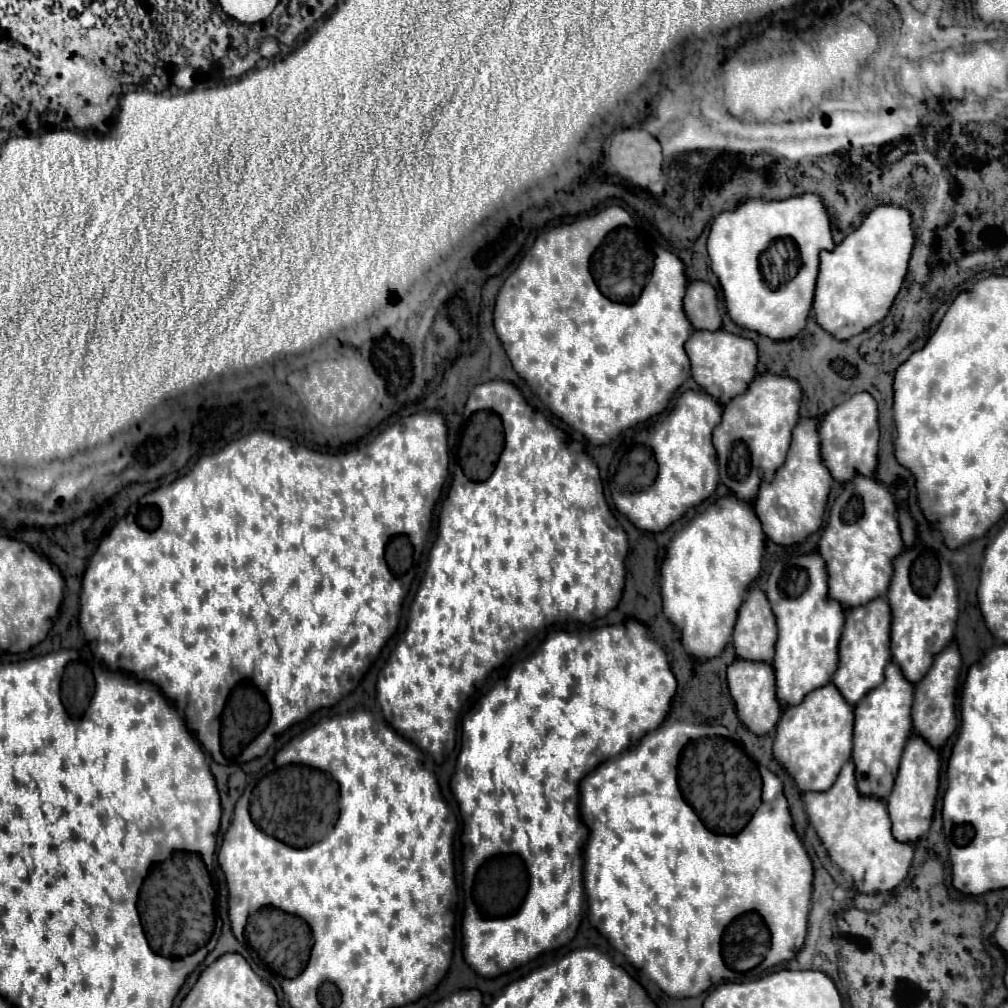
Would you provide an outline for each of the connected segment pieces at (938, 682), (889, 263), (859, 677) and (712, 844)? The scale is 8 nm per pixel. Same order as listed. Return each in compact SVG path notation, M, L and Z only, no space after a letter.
M949 644L943 652L935 656L931 670L925 674L921 682L915 684L915 702L911 710L913 718L913 732L915 736L923 738L931 748L941 748L945 740L955 732L957 718L955 718L955 684L957 674L961 668L961 656L955 644Z
M891 204L877 206L833 252L821 252L813 298L817 324L833 338L847 340L881 322L903 284L911 250L913 230L909 212Z
M875 598L865 606L853 608L845 616L845 628L839 640L839 666L833 674L833 684L837 684L841 696L855 706L869 690L877 688L883 680L883 670L889 664L889 628L891 610L885 598Z
M687 722L661 726L655 732L647 732L627 752L595 768L581 780L579 788L581 818L589 828L589 838L583 852L583 882L589 900L589 922L609 940L613 948L627 958L636 971L643 972L643 976L655 982L671 998L699 996L719 982L748 979L749 971L732 971L721 958L725 928L741 912L761 912L761 918L769 926L770 946L761 963L765 969L793 959L805 942L813 890L813 866L793 830L781 780L766 767L759 767L761 804L749 824L737 836L719 836L709 832L693 808L683 800L677 786L681 753L689 740L703 736L705 726L693 726Z

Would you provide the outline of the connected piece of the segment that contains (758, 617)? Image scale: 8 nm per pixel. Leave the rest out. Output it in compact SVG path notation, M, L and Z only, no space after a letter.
M753 588L739 608L737 624L733 630L735 654L741 660L771 664L775 654L775 640L777 626L769 600L759 588Z

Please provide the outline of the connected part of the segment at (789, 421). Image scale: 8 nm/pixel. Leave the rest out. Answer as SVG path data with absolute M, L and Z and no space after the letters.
M765 374L757 376L743 396L733 398L723 408L721 424L713 430L713 446L717 450L719 480L745 502L753 502L763 476L773 472L785 462L791 444L791 432L799 422L801 388L795 380Z

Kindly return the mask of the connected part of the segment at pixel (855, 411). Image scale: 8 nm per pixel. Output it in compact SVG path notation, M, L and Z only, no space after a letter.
M859 392L843 404L829 410L819 424L819 442L823 464L829 468L835 482L847 484L855 474L873 476L877 466L877 442L879 442L879 426L877 426L877 402L867 392Z

